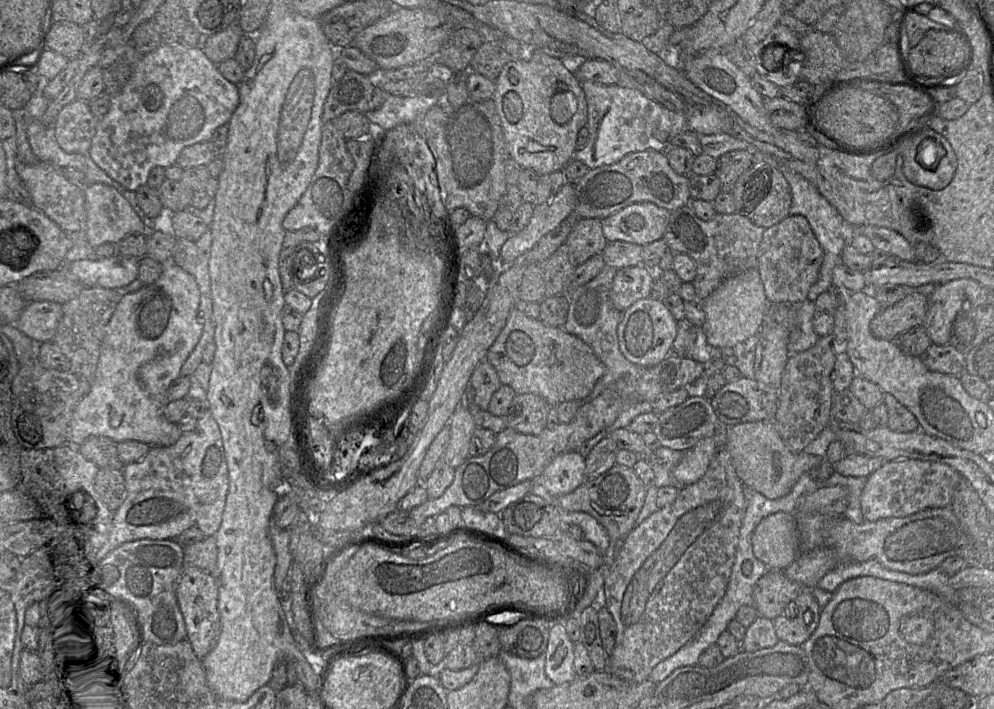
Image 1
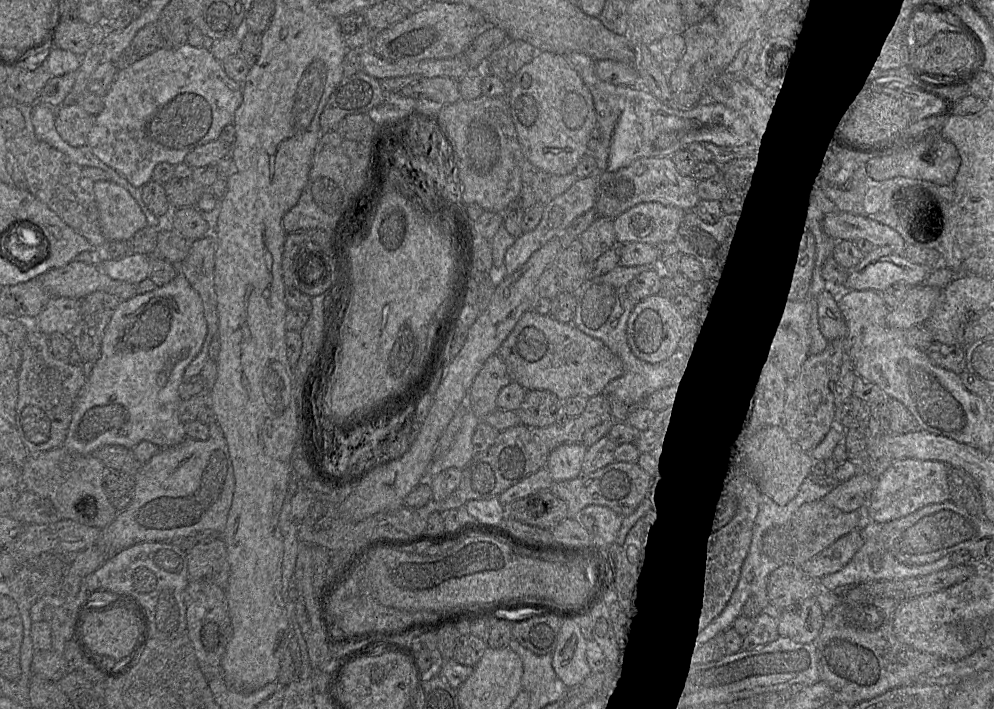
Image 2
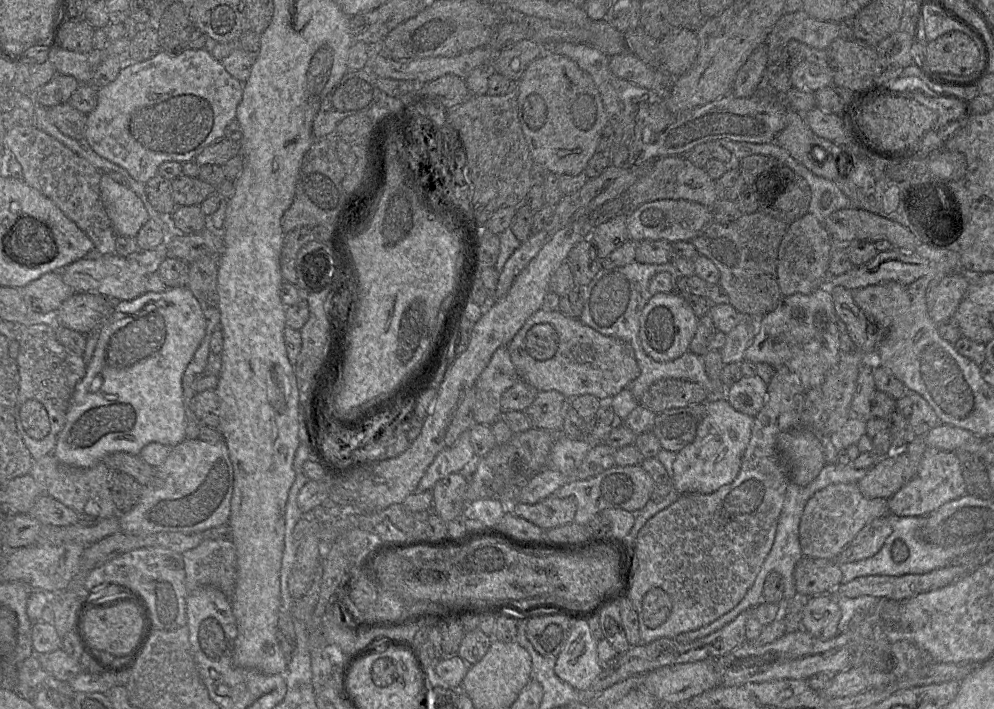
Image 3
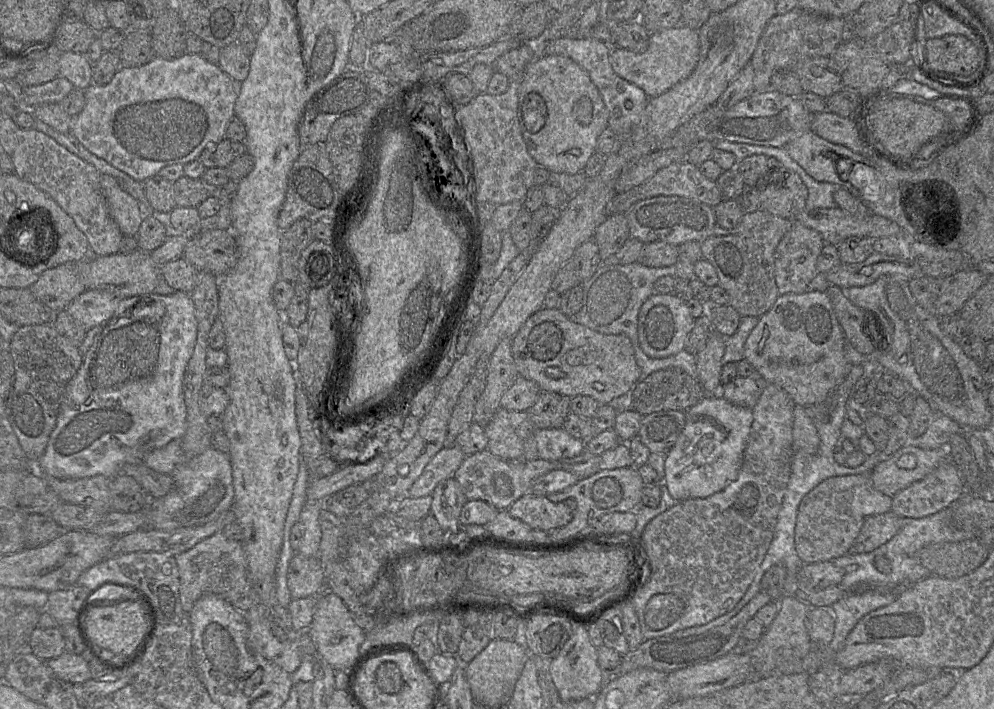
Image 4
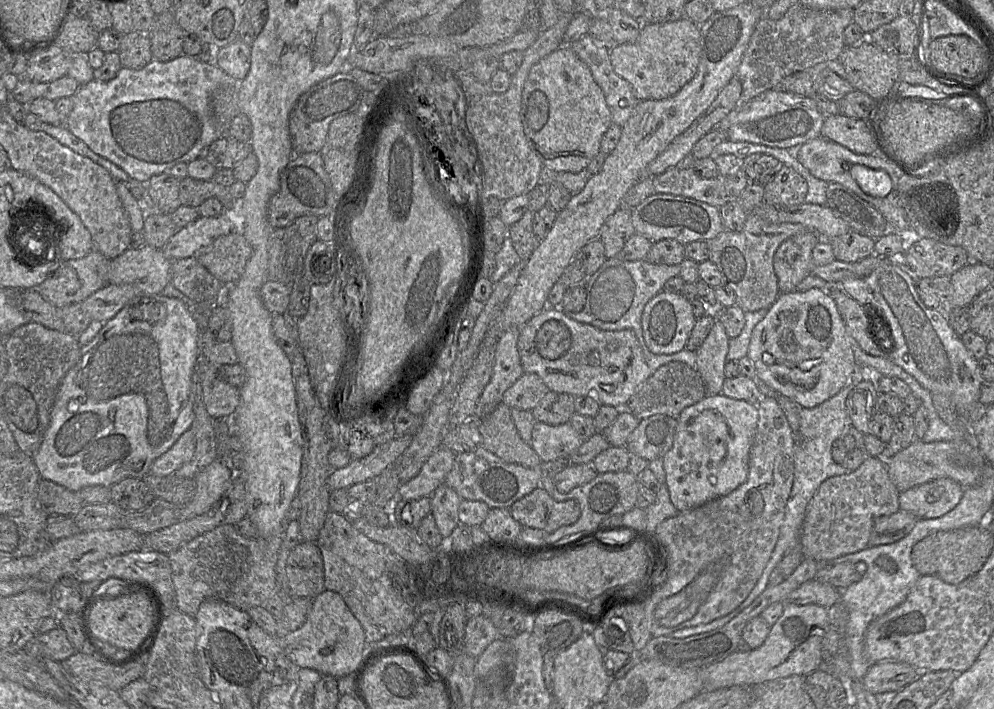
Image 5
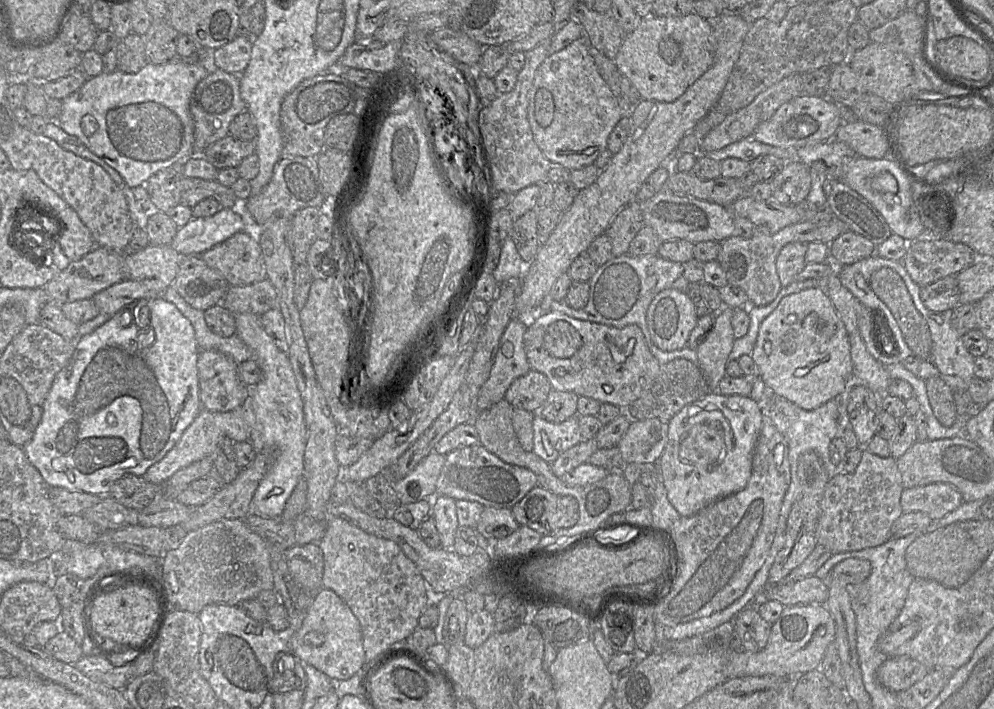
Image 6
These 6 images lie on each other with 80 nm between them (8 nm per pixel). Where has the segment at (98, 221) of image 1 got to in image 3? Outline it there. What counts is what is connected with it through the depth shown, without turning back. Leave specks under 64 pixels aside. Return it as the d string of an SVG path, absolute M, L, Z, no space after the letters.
M108 174L101 175L99 185L104 208L117 236L135 237L150 219L142 201Z

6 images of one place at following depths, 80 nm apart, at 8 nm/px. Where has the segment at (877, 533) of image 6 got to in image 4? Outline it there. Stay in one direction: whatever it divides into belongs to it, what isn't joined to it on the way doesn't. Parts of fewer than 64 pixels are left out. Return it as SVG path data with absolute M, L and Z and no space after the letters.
M871 472L828 478L800 502L795 526L796 552L805 564L844 556L850 553L864 521L870 516L890 512L891 507L892 497L873 487Z

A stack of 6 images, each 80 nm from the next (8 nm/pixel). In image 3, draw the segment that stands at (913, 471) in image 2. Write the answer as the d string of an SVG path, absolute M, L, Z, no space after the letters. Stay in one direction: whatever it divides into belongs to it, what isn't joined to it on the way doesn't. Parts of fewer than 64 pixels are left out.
M927 448L922 454L917 474L888 499L888 514L899 517L926 516L965 494L966 487L955 453Z

